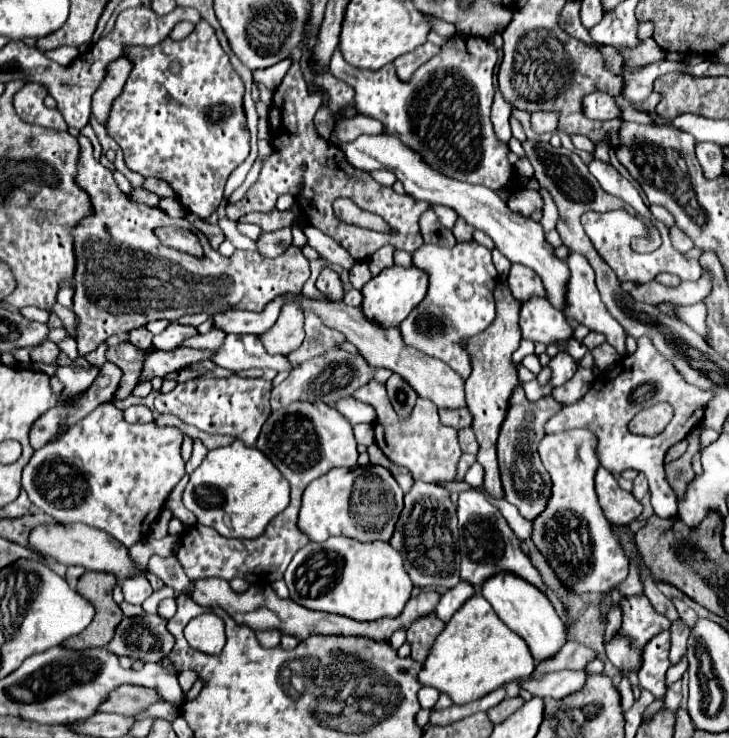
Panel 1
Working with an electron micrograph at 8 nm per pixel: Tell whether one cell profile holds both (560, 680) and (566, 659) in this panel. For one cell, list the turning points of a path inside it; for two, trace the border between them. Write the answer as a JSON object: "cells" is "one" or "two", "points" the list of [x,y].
{"cells":"two","points":[[532,677],[540,678],[542,677],[542,675],[554,671],[584,670]]}

